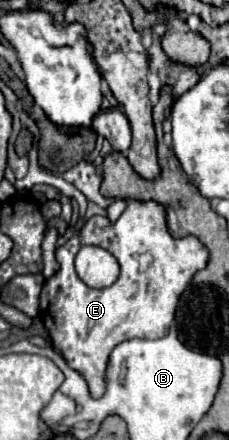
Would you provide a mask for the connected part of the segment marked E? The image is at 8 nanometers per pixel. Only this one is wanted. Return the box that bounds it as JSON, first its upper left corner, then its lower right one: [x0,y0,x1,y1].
[40,200,208,398]

